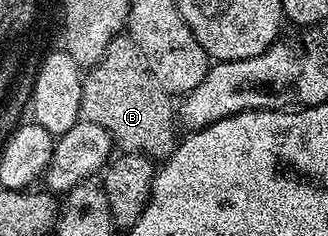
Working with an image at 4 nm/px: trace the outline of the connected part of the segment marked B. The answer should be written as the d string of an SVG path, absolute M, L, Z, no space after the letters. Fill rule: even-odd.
M121 34L112 39L110 46L106 46L100 61L87 69L83 81L82 102L80 103L80 115L83 119L94 122L94 126L102 126L111 134L115 145L121 151L143 151L156 162L163 162L172 156L178 143L178 135L176 136L174 130L176 124L174 104L172 108L173 97L160 89L153 69L146 63L138 46L127 34Z

